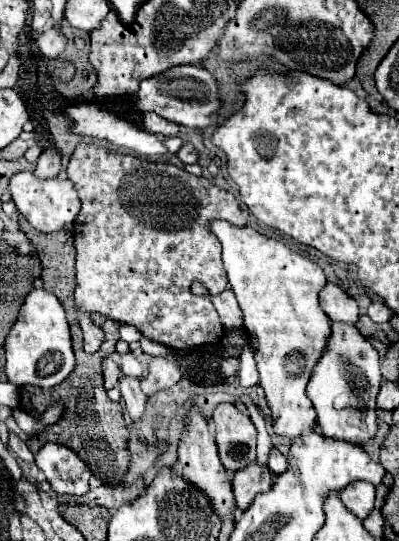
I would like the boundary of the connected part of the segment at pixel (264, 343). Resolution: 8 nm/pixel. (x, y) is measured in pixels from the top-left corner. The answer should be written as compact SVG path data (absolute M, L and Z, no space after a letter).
M212 221L212 233L222 243L222 261L228 273L228 281L232 291L236 291L236 299L244 313L244 329L252 337L256 345L256 367L260 373L258 385L266 393L266 401L272 417L272 431L280 437L286 437L290 443L296 441L304 431L314 429L316 411L306 395L306 383L312 375L312 369L322 355L326 339L330 335L330 319L318 305L318 291L324 287L326 277L324 271L310 259L290 251L284 243L260 235L252 227L234 227L226 221Z

